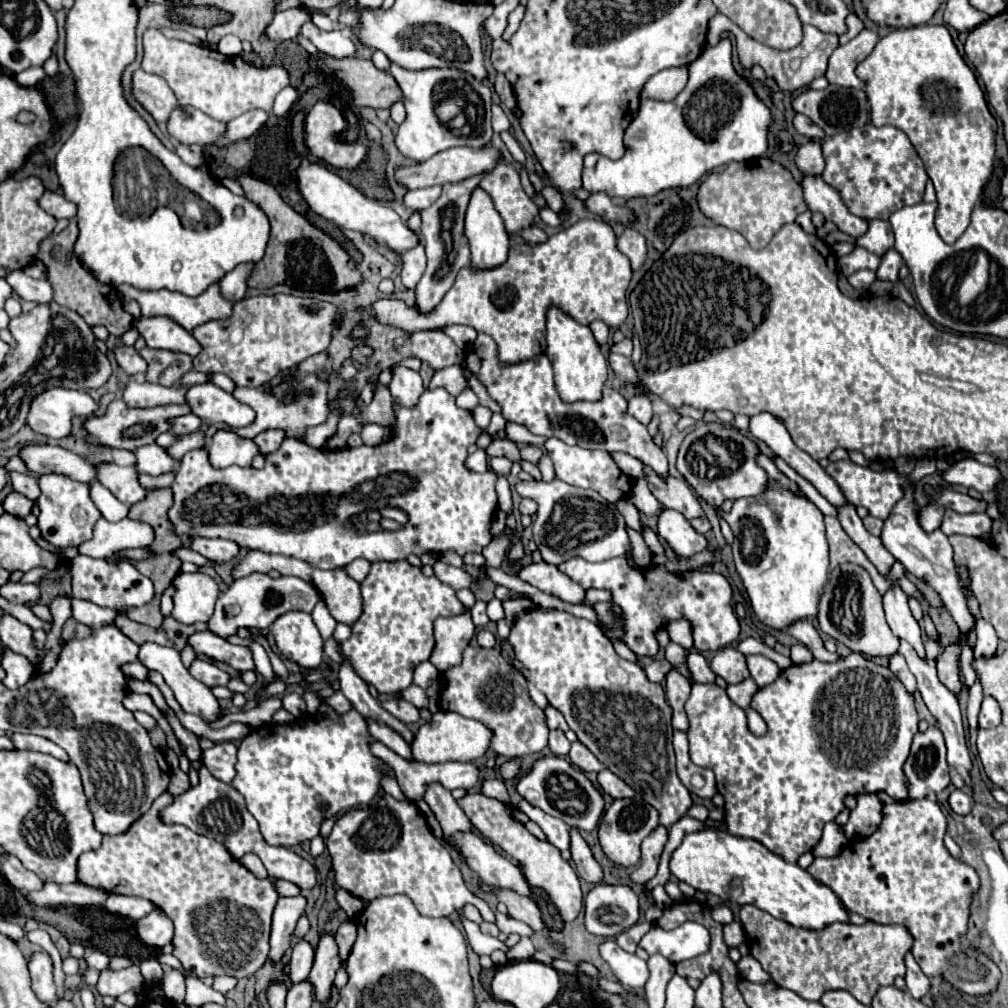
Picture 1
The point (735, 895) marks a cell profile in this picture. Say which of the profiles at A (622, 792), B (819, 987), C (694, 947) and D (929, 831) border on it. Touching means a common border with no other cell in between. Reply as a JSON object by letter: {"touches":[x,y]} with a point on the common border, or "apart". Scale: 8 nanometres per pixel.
{"A":"apart","B":{"touches":[791,924]},"C":"apart","D":{"touches":[829,887]}}

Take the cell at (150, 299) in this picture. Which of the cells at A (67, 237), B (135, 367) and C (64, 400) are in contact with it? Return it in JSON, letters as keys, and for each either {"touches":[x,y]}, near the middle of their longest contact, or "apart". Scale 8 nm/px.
{"A":{"touches":[118,295]},"B":"apart","C":"apart"}

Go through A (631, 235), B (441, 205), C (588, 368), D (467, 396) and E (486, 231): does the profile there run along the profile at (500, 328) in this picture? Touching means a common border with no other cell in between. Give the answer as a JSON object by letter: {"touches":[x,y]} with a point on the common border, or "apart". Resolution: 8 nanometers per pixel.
{"A":{"touches":[624,255]},"B":{"touches":[443,296]},"C":{"touches":[563,313]},"D":"apart","E":{"touches":[494,267]}}

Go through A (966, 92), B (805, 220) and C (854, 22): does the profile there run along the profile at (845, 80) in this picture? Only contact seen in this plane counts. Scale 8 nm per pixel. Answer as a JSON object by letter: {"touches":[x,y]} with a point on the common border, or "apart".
{"A":{"touches":[862,61]},"B":"apart","C":{"touches":[852,37]}}

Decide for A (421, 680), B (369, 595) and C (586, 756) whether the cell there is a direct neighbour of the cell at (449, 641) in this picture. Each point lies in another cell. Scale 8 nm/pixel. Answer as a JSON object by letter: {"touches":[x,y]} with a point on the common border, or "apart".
{"A":{"touches":[435,666]},"B":{"touches":[433,629]},"C":"apart"}

